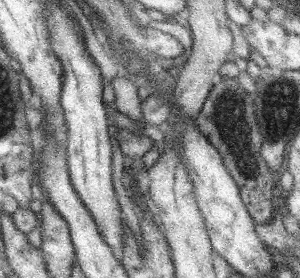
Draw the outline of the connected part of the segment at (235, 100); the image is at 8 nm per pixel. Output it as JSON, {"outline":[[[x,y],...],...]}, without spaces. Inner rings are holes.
{"outline":[[[221,77],[219,83],[214,84],[202,104],[199,114],[195,117],[195,128],[217,149],[223,161],[227,172],[232,176],[242,203],[246,206],[250,217],[254,223],[270,222],[274,217],[274,201],[270,200],[274,189],[271,171],[268,169],[266,162],[263,161],[260,148],[262,136],[259,134],[258,124],[255,118],[255,107],[253,106],[254,94],[245,92],[236,77]]]}

